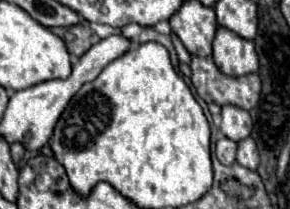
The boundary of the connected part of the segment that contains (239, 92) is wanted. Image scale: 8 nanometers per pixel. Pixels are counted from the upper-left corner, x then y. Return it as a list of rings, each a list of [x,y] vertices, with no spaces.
[[[193,56],[191,82],[207,104],[231,104],[243,110],[253,110],[261,98],[261,80],[257,74],[247,74],[243,78],[225,76],[217,70],[211,56]]]

